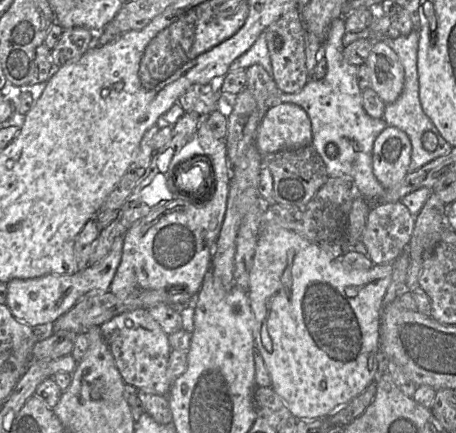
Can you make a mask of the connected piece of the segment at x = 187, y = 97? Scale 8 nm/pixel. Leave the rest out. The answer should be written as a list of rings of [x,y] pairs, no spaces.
[[[209,83],[193,84],[178,98],[177,103],[185,112],[207,117],[217,110],[220,94],[221,91],[214,91]]]

